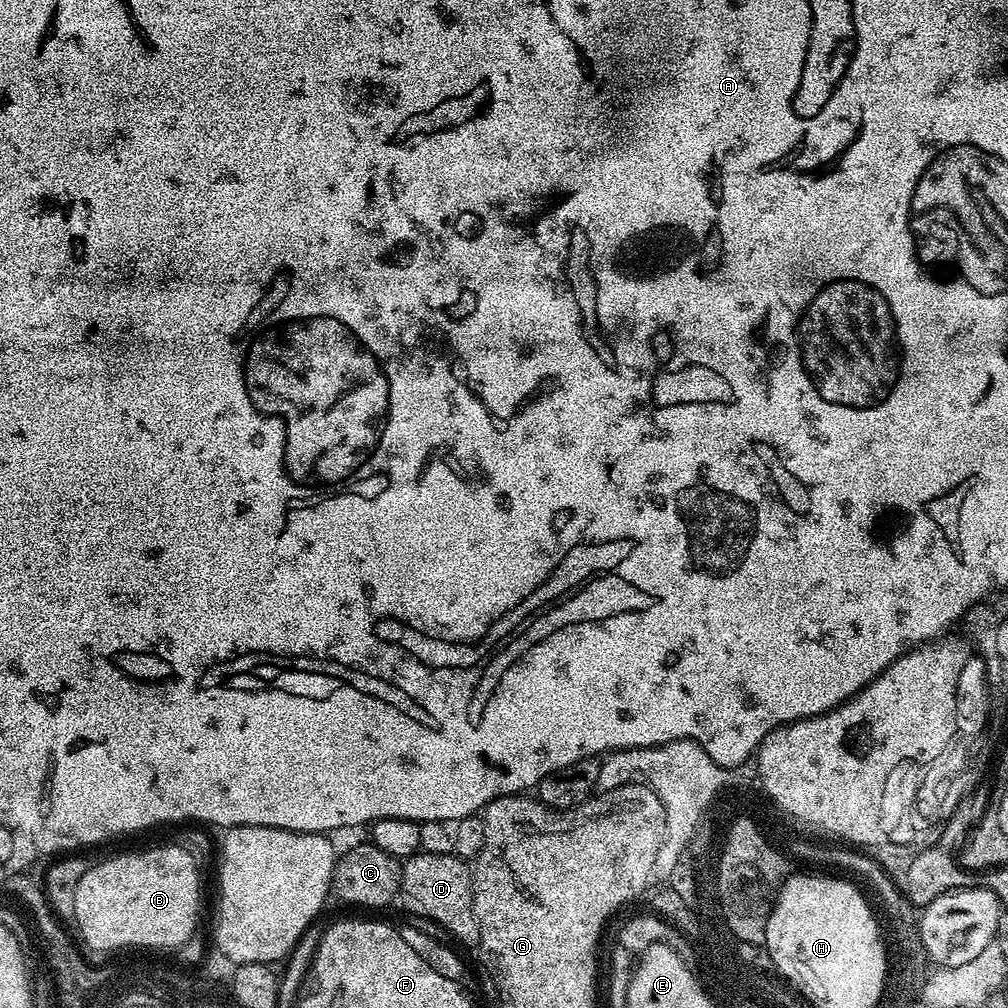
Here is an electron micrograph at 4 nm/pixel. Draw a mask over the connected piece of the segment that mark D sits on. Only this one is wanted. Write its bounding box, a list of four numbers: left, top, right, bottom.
[401,852,480,945]

